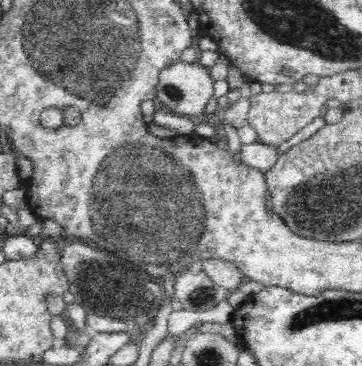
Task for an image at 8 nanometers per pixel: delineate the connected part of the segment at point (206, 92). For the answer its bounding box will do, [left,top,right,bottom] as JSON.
[155,61,214,121]

